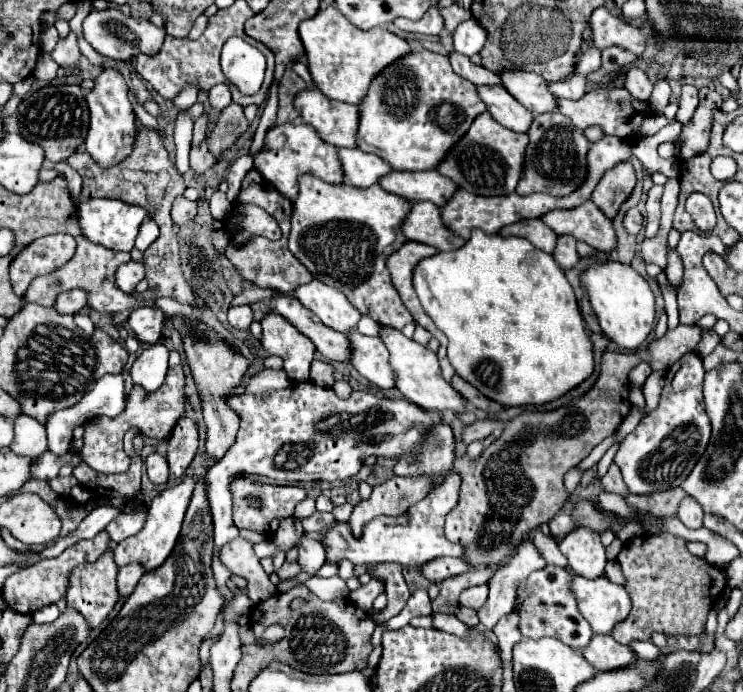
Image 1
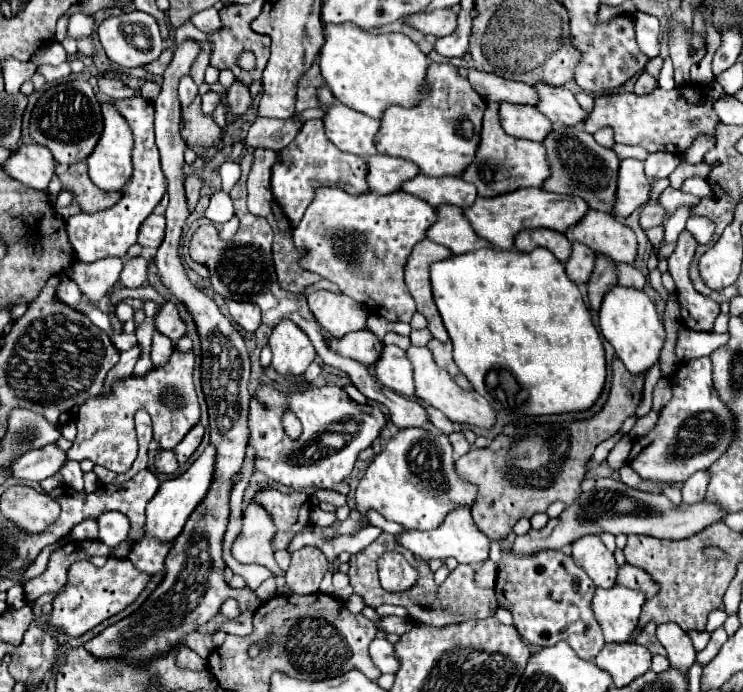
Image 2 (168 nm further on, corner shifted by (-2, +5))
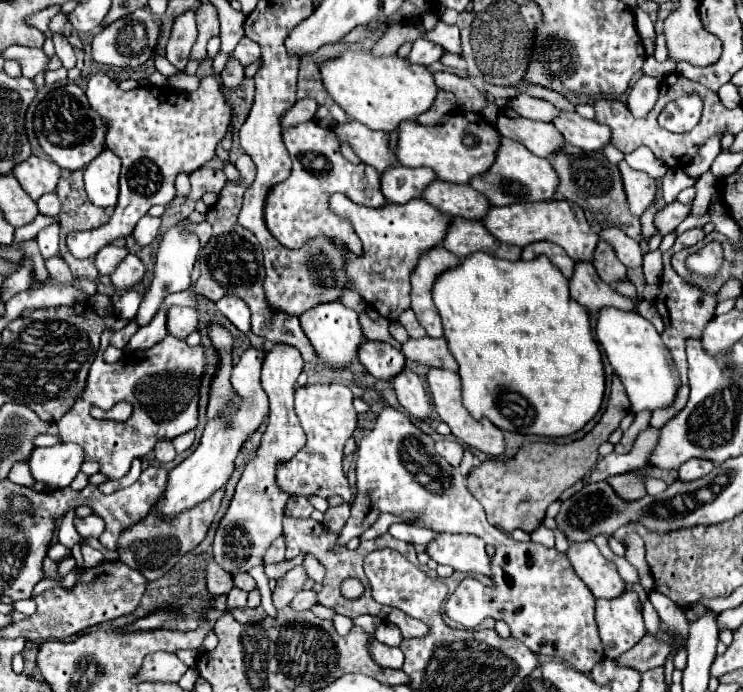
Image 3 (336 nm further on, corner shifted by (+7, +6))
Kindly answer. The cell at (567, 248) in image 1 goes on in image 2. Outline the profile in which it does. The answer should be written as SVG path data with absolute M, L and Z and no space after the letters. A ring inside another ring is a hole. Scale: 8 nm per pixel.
M572 243L572 255L566 263L566 273L574 283L586 283L594 269L596 255L592 249L586 249L584 243Z

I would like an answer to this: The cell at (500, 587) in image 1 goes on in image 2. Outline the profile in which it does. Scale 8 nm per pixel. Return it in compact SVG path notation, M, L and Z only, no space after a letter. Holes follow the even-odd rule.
M598 479L592 491L586 491L580 495L576 503L566 507L560 517L550 519L546 527L542 529L530 529L526 535L516 537L512 545L512 553L516 557L534 557L536 553L544 549L560 549L564 545L570 545L578 537L584 535L600 535L600 533L642 533L642 535L652 535L658 539L684 539L690 537L692 533L698 533L704 529L704 525L712 525L720 521L726 515L726 511L716 509L716 505L708 505L702 501L700 505L672 505L666 495L658 493L644 493L638 489L632 489L624 485L622 481L614 479Z

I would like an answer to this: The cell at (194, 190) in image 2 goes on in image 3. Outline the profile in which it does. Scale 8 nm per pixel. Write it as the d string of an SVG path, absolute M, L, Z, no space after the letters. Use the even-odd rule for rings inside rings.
M199 168L189 176L191 180L191 194L189 198L199 200L205 192L215 192L219 194L225 186L225 174L223 170L211 170L211 168Z

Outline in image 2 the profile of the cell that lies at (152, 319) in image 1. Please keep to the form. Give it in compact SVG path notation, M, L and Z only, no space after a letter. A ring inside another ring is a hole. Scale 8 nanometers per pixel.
M172 301L158 307L158 313L154 315L154 327L156 327L156 331L160 331L168 339L172 339L174 343L186 333L186 327L184 327L184 323L178 315L178 309Z

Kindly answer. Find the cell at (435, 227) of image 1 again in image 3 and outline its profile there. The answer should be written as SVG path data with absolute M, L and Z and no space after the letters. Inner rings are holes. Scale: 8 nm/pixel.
M453 218L449 234L443 242L443 246L457 254L461 260L471 256L473 252L487 252L497 258L507 258L507 260L519 260L521 258L521 248L519 246L509 246L505 242L495 240L491 232L481 222L475 220L459 220Z

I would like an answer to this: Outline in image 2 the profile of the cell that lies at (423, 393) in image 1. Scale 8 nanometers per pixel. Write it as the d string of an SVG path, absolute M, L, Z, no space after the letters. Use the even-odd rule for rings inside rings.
M410 347L406 351L406 357L408 361L412 363L414 367L414 383L416 383L416 397L426 403L426 405L432 405L436 409L440 409L450 421L454 423L470 423L470 425L476 425L476 427L484 427L484 429L490 429L494 425L494 409L488 405L488 401L484 397L480 397L478 393L468 393L464 389L460 389L452 379L450 375L440 369L432 357L432 351L428 347Z

